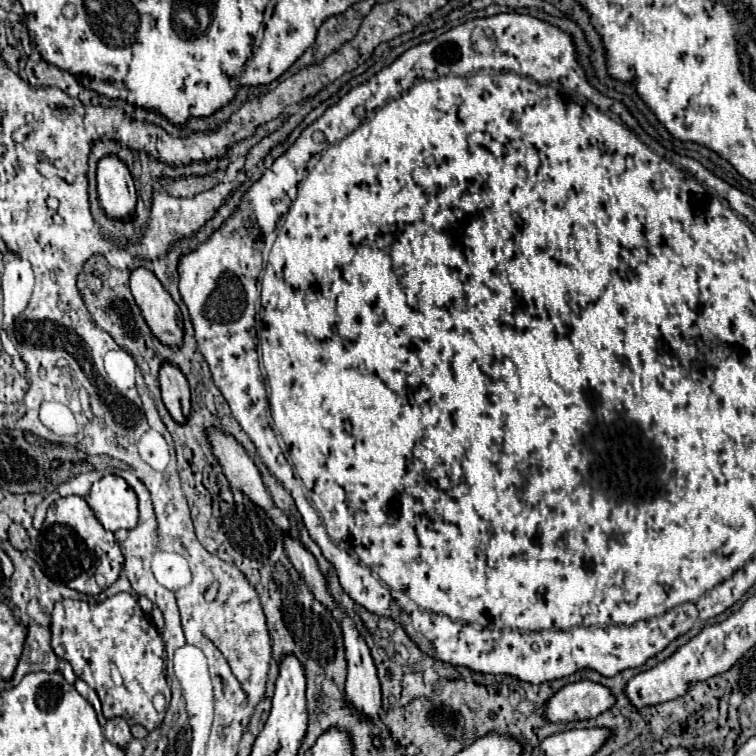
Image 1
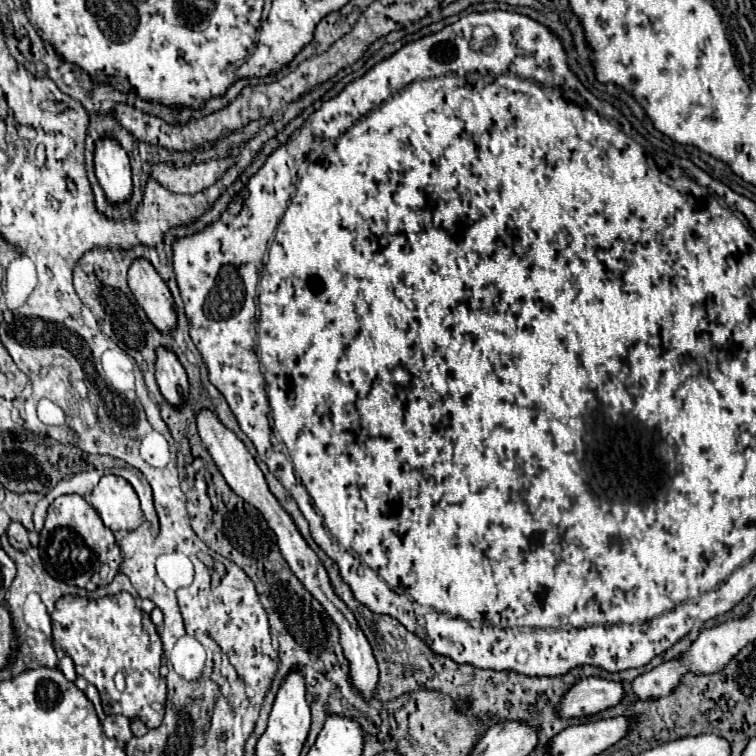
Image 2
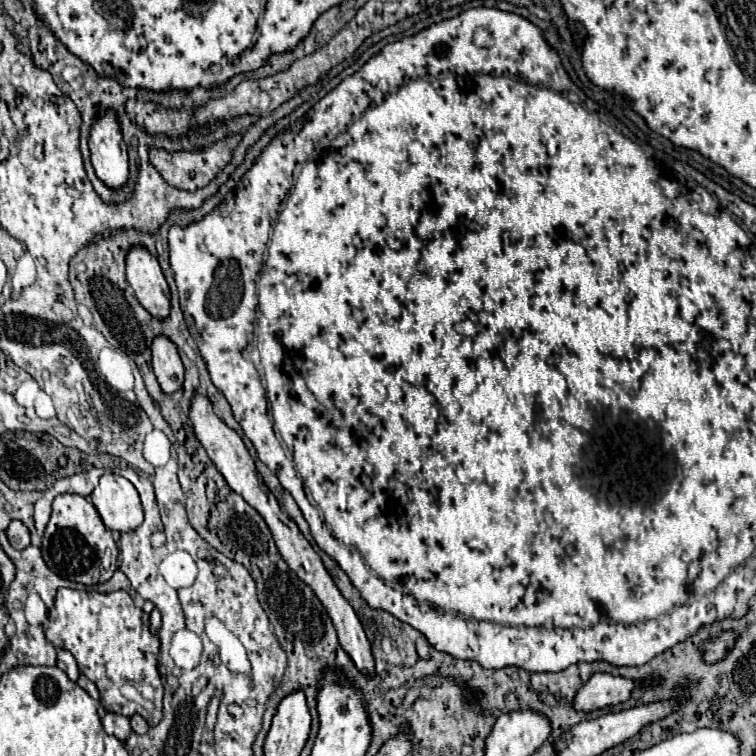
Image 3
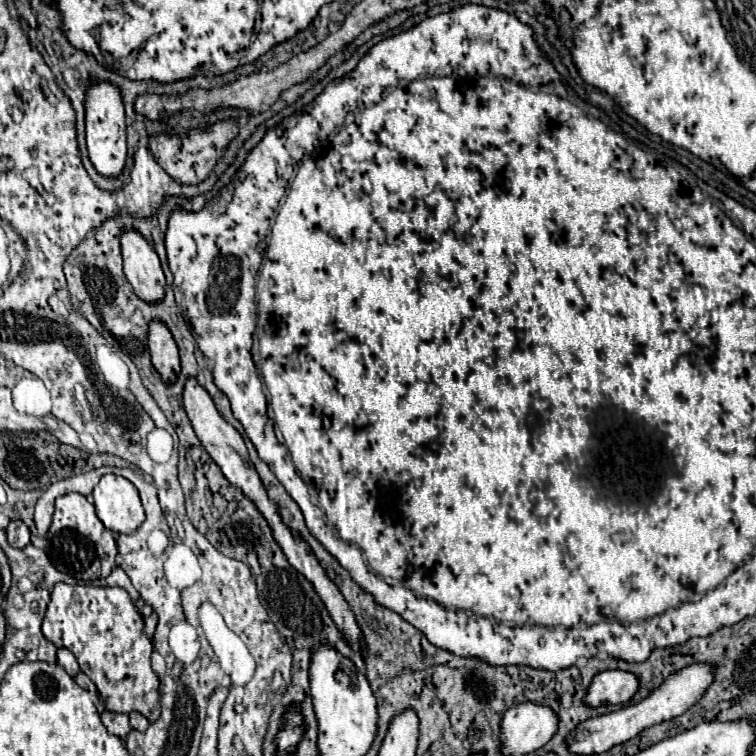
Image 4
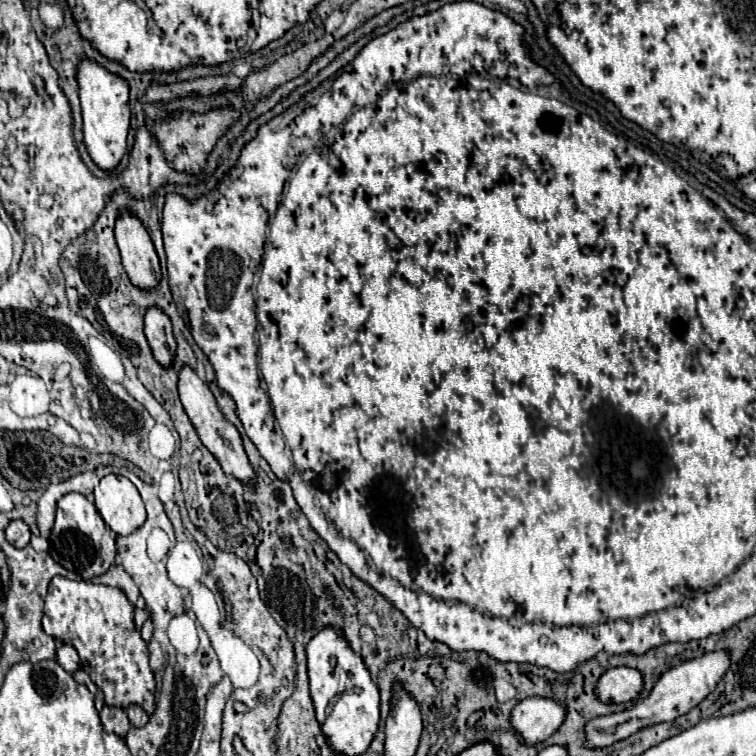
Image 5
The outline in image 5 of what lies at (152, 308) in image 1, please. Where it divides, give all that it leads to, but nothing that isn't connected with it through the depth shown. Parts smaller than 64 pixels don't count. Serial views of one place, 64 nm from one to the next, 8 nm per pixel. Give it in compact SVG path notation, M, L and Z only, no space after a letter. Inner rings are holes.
M122 212L116 218L114 236L132 284L144 290L154 288L160 280L160 262L144 224L132 212Z

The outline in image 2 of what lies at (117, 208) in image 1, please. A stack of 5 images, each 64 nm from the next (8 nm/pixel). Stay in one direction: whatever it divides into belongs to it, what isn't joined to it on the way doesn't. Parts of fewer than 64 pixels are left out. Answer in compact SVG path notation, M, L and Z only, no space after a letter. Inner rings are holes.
M102 136L96 140L94 168L102 190L112 204L126 200L132 192L132 176L128 154L118 140Z

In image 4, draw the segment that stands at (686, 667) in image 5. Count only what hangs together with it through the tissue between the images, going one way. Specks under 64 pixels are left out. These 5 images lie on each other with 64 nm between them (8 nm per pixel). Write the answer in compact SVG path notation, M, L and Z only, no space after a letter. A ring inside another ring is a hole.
M696 662L696 664L688 664L682 670L670 674L648 698L644 698L638 704L632 706L624 706L616 712L604 714L604 716L596 716L592 720L586 720L584 724L580 724L580 732L584 732L580 738L574 738L570 748L576 754L600 754L610 750L616 744L624 744L626 740L634 738L638 732L642 732L644 728L650 728L654 724L666 722L666 720L674 720L680 714L684 714L688 708L692 708L702 696L704 692L710 688L714 680L714 666L706 664L706 662Z

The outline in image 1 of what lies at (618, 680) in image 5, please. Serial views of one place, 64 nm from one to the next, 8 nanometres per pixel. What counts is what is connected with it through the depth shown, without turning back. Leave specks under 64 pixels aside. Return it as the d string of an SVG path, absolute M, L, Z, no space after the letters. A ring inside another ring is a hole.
M592 680L564 686L546 704L546 718L552 722L588 720L606 712L616 702L612 690Z

